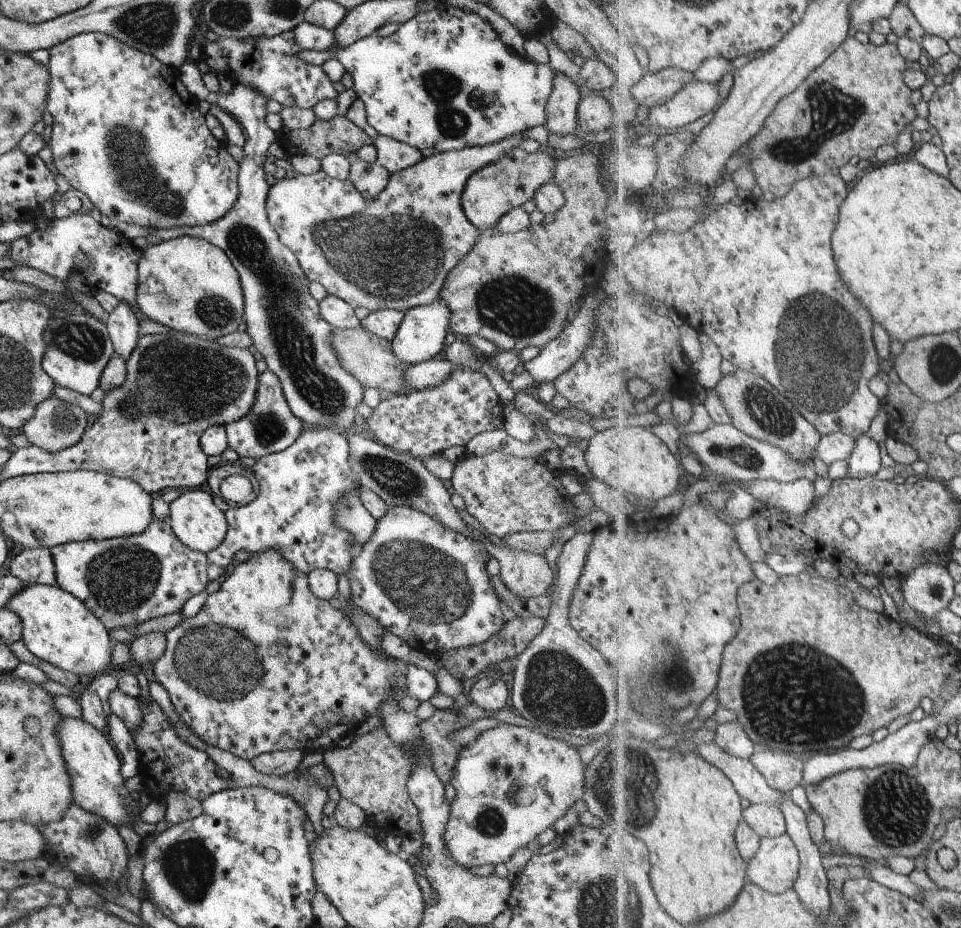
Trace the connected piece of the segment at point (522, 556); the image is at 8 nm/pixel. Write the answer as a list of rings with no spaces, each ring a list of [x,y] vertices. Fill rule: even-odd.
[[[485,544],[488,557],[499,563],[499,574],[504,586],[519,598],[536,598],[546,594],[553,574],[542,555],[507,546]]]

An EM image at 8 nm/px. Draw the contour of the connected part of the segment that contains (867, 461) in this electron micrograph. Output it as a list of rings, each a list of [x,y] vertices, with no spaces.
[[[860,437],[856,440],[856,447],[848,459],[849,470],[845,478],[865,479],[873,478],[881,470],[881,448],[873,438]]]

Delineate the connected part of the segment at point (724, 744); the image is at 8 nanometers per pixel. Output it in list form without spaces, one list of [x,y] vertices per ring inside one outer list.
[[[737,719],[720,724],[716,729],[715,742],[731,756],[751,760],[757,745],[751,741]]]

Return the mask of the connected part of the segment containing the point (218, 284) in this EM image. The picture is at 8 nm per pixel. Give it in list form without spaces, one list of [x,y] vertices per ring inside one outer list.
[[[181,236],[180,238],[173,238],[167,241],[159,242],[153,246],[147,245],[147,248],[138,256],[137,262],[137,285],[135,288],[135,304],[139,308],[139,312],[144,318],[152,320],[163,326],[168,327],[171,331],[178,331],[179,333],[186,333],[197,337],[204,337],[207,339],[217,339],[229,333],[235,332],[242,322],[243,317],[243,294],[239,283],[238,275],[231,266],[231,262],[225,257],[225,254],[216,248],[214,245],[205,242],[201,238],[193,238],[193,236]]]

